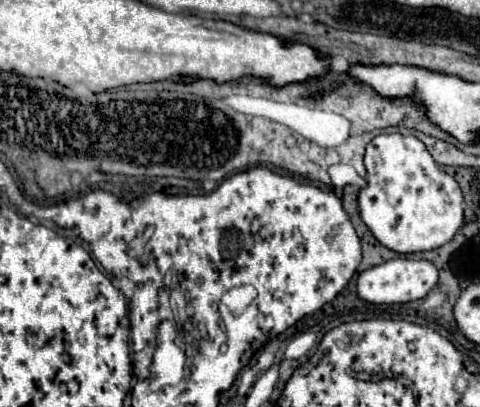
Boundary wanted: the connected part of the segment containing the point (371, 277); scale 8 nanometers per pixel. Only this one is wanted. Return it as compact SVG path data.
M394 258L374 268L364 270L358 276L358 294L362 300L372 304L402 304L424 298L438 282L438 268L430 260Z

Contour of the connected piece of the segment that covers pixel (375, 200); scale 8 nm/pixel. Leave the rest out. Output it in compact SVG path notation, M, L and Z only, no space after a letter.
M402 134L372 138L366 146L364 166L366 186L358 192L358 208L364 214L364 224L382 246L398 254L434 250L450 242L460 230L464 210L458 182L434 162L418 138Z

